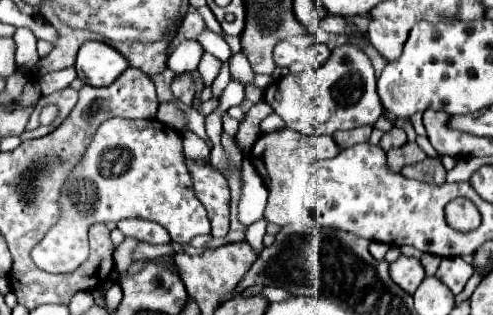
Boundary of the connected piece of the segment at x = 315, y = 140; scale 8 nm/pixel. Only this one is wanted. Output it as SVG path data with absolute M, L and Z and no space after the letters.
M281 129L275 133L263 133L257 143L253 145L249 159L261 179L265 181L265 187L269 189L269 203L265 207L265 219L269 223L275 223L279 227L285 227L291 223L291 219L297 207L301 205L305 191L307 191L307 179L309 179L309 165L317 159L331 159L341 149L335 145L335 141L329 135L301 135L291 129Z

